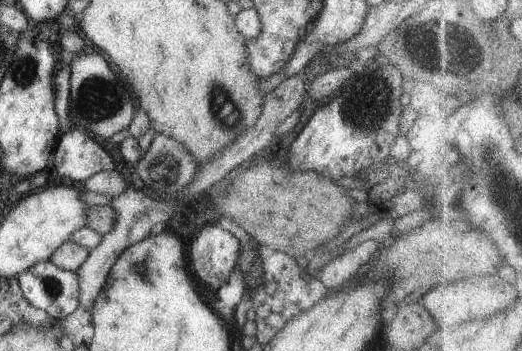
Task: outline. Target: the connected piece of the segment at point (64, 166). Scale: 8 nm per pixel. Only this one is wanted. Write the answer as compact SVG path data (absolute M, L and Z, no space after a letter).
M76 127L61 134L61 137L55 145L55 150L52 153L52 167L62 177L72 179L74 184L82 184L95 173L115 169L114 162L108 156L108 152L96 141L92 140L84 129L78 129Z

